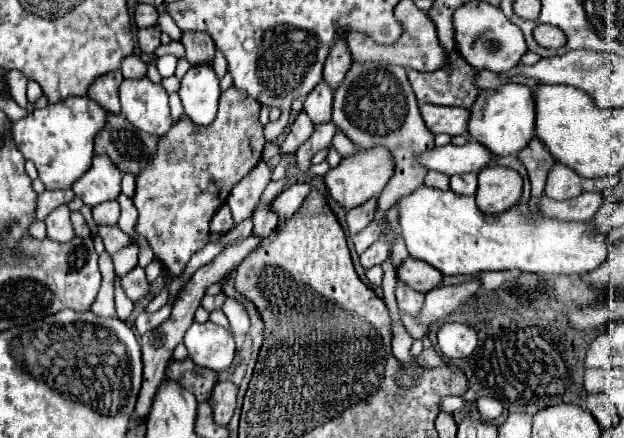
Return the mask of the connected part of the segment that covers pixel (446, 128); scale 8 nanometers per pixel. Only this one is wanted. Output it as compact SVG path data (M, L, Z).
M420 106L422 118L432 134L468 134L468 108L446 108L446 106Z

